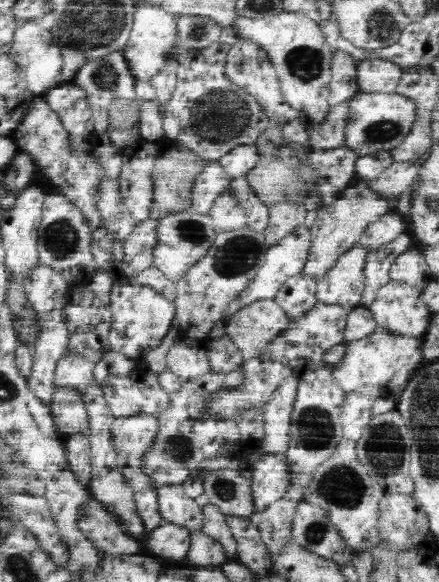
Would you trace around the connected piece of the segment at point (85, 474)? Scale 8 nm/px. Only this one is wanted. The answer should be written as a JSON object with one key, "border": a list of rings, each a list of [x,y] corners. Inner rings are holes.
{"border":[[[79,432],[70,436],[66,444],[68,464],[72,472],[76,473],[76,477],[80,479],[83,488],[88,486],[91,478],[91,449],[88,438],[88,434]]]}

